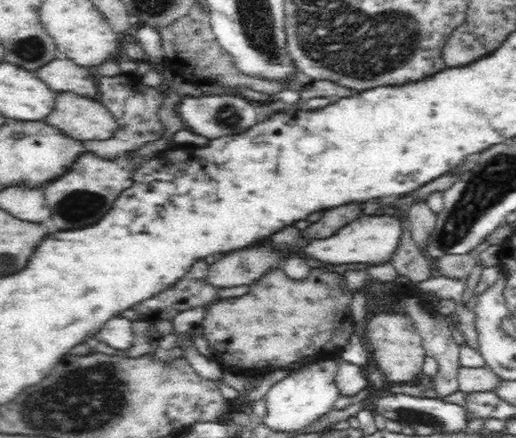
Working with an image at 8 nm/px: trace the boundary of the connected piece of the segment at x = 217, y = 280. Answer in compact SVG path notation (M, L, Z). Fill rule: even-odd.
M268 244L257 246L255 249L243 250L241 253L234 253L222 257L219 261L210 266L208 283L217 288L235 288L235 286L249 285L259 281L267 270L273 270L282 266L284 260L297 251L282 254L273 250Z

